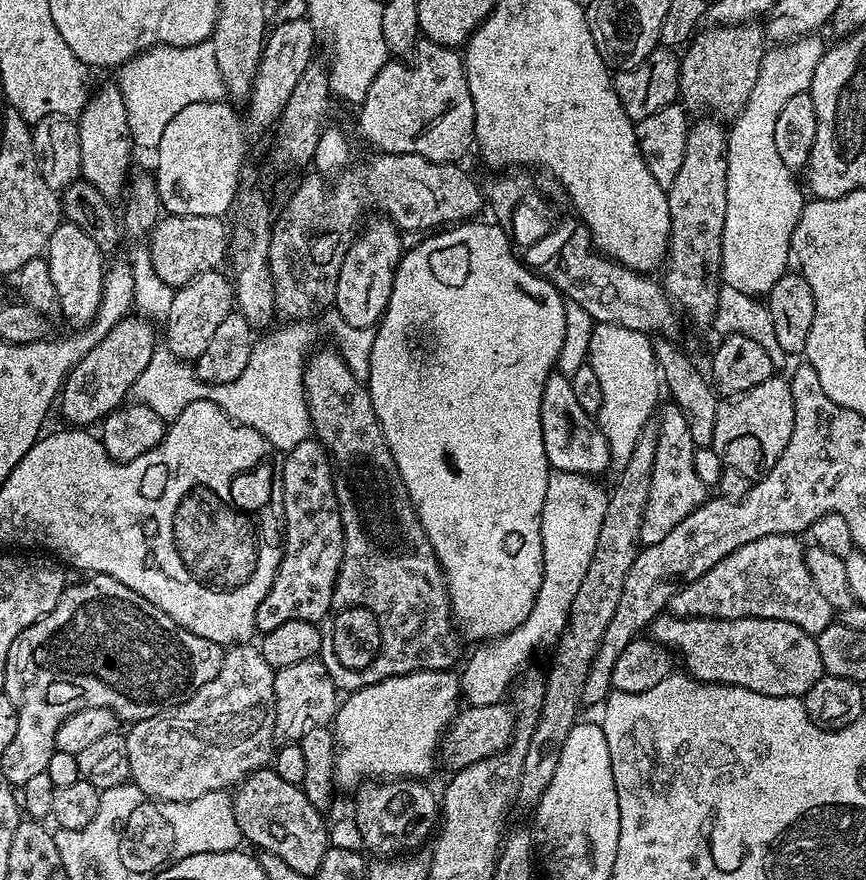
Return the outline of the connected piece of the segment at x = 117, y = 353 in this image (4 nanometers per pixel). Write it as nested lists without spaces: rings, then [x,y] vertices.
[[[140,314],[125,316],[102,342],[98,342],[98,346],[94,346],[94,350],[90,350],[90,354],[86,354],[86,358],[72,367],[58,397],[58,412],[60,408],[69,425],[99,425],[105,416],[129,399],[134,382],[138,382],[138,374],[146,370],[158,347],[158,332],[152,329],[152,324],[151,319]]]

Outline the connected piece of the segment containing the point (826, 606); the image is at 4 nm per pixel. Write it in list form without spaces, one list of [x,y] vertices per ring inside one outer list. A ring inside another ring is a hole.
[[[793,534],[788,540],[780,540],[780,548],[764,548],[764,556],[733,556],[732,560],[722,558],[724,568],[714,566],[716,572],[702,574],[693,584],[687,584],[680,590],[681,598],[673,598],[670,612],[673,616],[697,616],[711,620],[733,620],[734,618],[774,618],[782,622],[794,622],[794,626],[802,626],[810,635],[815,636],[826,626],[834,623],[834,609],[826,598],[814,586],[814,578],[810,578],[810,570],[806,570],[804,554],[805,545],[800,545],[801,537]]]

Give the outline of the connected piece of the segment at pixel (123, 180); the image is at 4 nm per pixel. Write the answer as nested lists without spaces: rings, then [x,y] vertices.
[[[119,83],[104,84],[99,89],[97,87],[76,121],[82,151],[81,179],[90,182],[106,199],[119,201],[128,180],[130,156],[134,153],[132,131]]]

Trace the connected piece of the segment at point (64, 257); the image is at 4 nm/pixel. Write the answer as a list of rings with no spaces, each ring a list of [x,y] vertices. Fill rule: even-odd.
[[[62,222],[50,234],[50,242],[46,249],[46,259],[50,266],[50,275],[54,286],[58,289],[61,317],[72,326],[87,326],[98,314],[98,306],[102,302],[102,286],[104,285],[105,253],[78,226]]]

